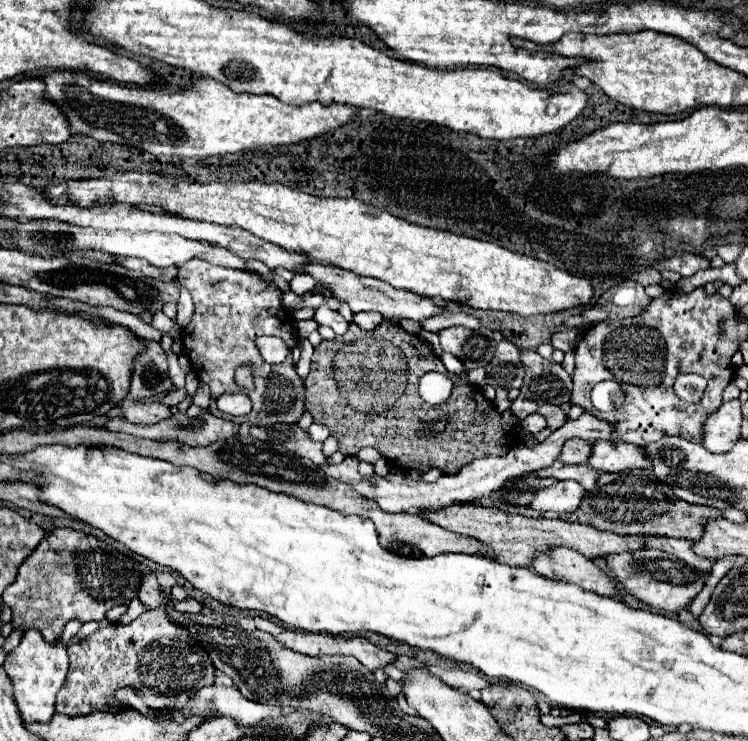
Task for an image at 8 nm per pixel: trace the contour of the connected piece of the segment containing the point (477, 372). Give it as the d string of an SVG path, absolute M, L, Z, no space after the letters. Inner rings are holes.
M483 367L469 371L467 377L471 384L478 387L485 385L488 381L488 374Z

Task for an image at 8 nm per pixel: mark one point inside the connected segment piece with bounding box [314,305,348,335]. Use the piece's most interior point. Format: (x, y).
(324, 316)

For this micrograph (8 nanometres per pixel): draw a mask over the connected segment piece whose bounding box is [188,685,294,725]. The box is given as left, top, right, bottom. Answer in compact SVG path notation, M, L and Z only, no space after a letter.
M210 685L200 689L190 701L192 709L204 709L204 705L214 703L220 715L230 715L238 719L238 725L258 725L264 717L274 717L278 713L290 713L294 709L280 709L280 705L260 705L248 701L236 687Z

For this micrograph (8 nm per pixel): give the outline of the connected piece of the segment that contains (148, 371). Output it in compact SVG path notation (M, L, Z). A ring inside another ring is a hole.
M146 341L146 347L148 349L140 357L136 357L134 363L130 385L130 397L134 401L164 395L174 389L172 379L168 375L166 351L160 347L160 343L154 341Z

